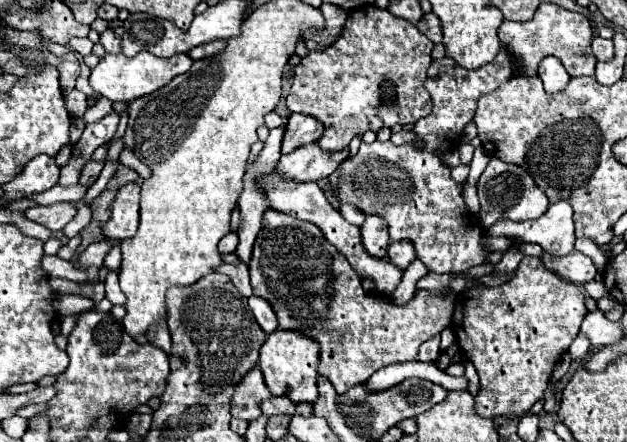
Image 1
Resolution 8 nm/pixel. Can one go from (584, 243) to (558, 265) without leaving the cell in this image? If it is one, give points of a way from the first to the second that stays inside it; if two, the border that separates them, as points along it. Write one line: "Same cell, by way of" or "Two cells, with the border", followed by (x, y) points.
Two cells, with the border (574, 249), (592, 258), (598, 271)

